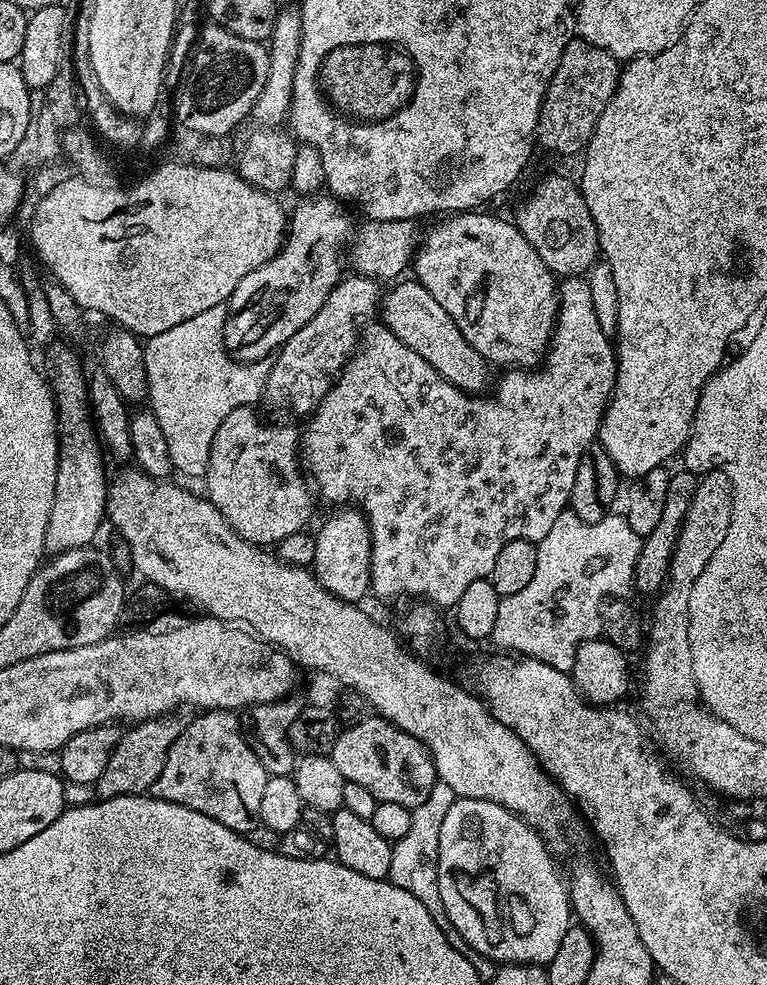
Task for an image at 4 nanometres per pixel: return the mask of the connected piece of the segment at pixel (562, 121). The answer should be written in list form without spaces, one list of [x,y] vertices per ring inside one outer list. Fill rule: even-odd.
[[[579,38],[571,40],[558,62],[558,70],[554,70],[554,78],[548,83],[540,107],[536,127],[539,147],[544,147],[548,152],[557,152],[560,156],[583,153],[588,139],[594,134],[594,126],[602,110],[606,110],[614,94],[621,71],[616,57],[606,50]]]

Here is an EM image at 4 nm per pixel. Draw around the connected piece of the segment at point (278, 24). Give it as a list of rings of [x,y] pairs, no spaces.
[[[284,5],[277,11],[274,32],[268,41],[270,57],[270,74],[266,86],[255,100],[250,113],[250,132],[240,150],[237,151],[238,165],[236,170],[244,180],[256,188],[273,194],[280,193],[289,187],[292,168],[296,157],[297,143],[289,131],[280,128],[287,123],[288,111],[292,103],[292,86],[294,70],[297,66],[298,50],[301,48],[301,12],[297,5]]]

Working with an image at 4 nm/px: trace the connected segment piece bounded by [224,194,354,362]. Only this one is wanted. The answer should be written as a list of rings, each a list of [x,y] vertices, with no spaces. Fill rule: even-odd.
[[[316,194],[300,203],[304,204],[298,205],[293,212],[291,209],[290,227],[280,253],[270,262],[258,266],[258,270],[246,274],[246,278],[238,282],[232,299],[226,305],[229,313],[224,327],[224,345],[237,360],[251,362],[271,357],[281,344],[298,334],[298,330],[302,330],[302,326],[306,326],[306,322],[310,322],[318,310],[322,310],[326,298],[342,279],[340,264],[342,268],[346,241],[354,228],[351,218],[344,213],[345,205],[331,194]]]

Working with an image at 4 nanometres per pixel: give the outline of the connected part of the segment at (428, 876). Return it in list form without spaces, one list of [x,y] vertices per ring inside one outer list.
[[[438,782],[434,790],[430,790],[430,798],[426,798],[422,806],[412,809],[410,831],[407,832],[406,838],[392,844],[388,879],[402,890],[414,894],[414,898],[418,898],[418,902],[422,902],[422,906],[430,910],[434,922],[438,922],[442,934],[446,934],[448,941],[454,947],[463,949],[464,939],[460,937],[458,930],[454,930],[446,914],[446,906],[442,906],[442,894],[438,894],[438,830],[442,830],[442,821],[446,819],[450,806],[457,798],[454,790],[450,790],[450,786]]]

